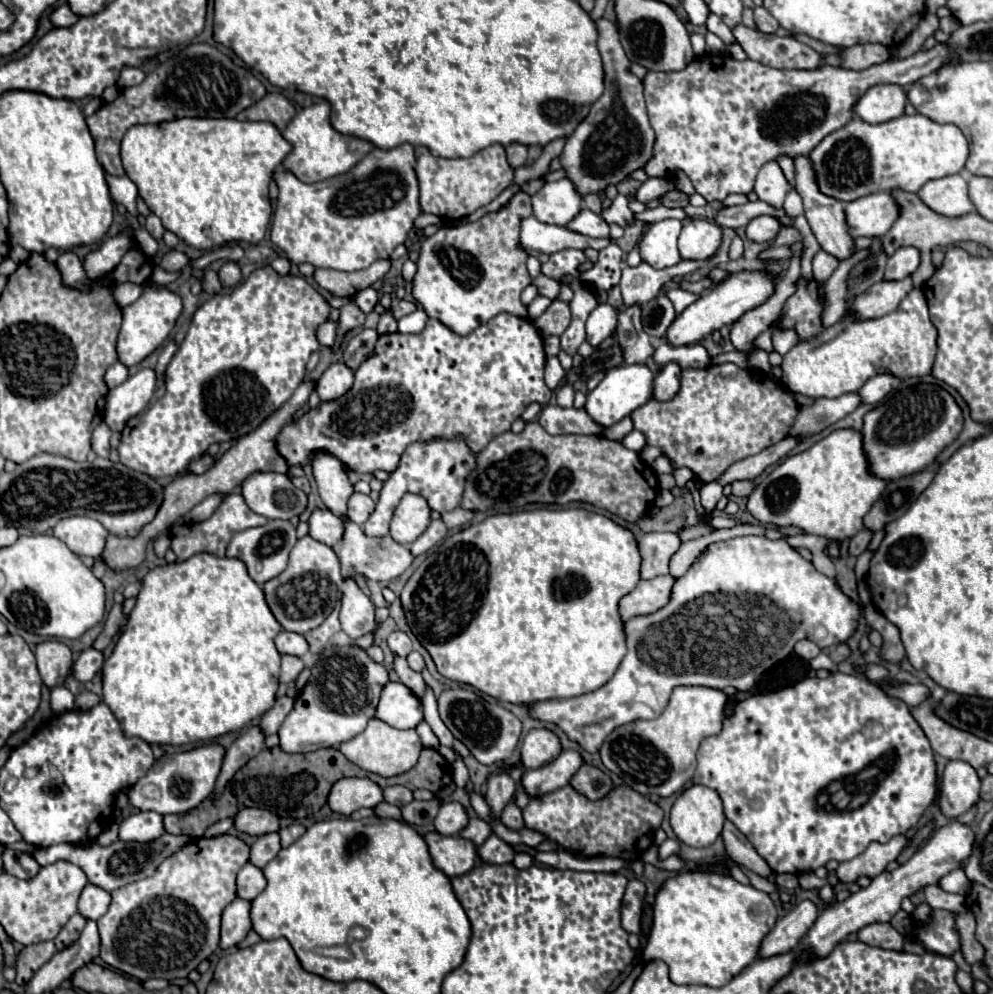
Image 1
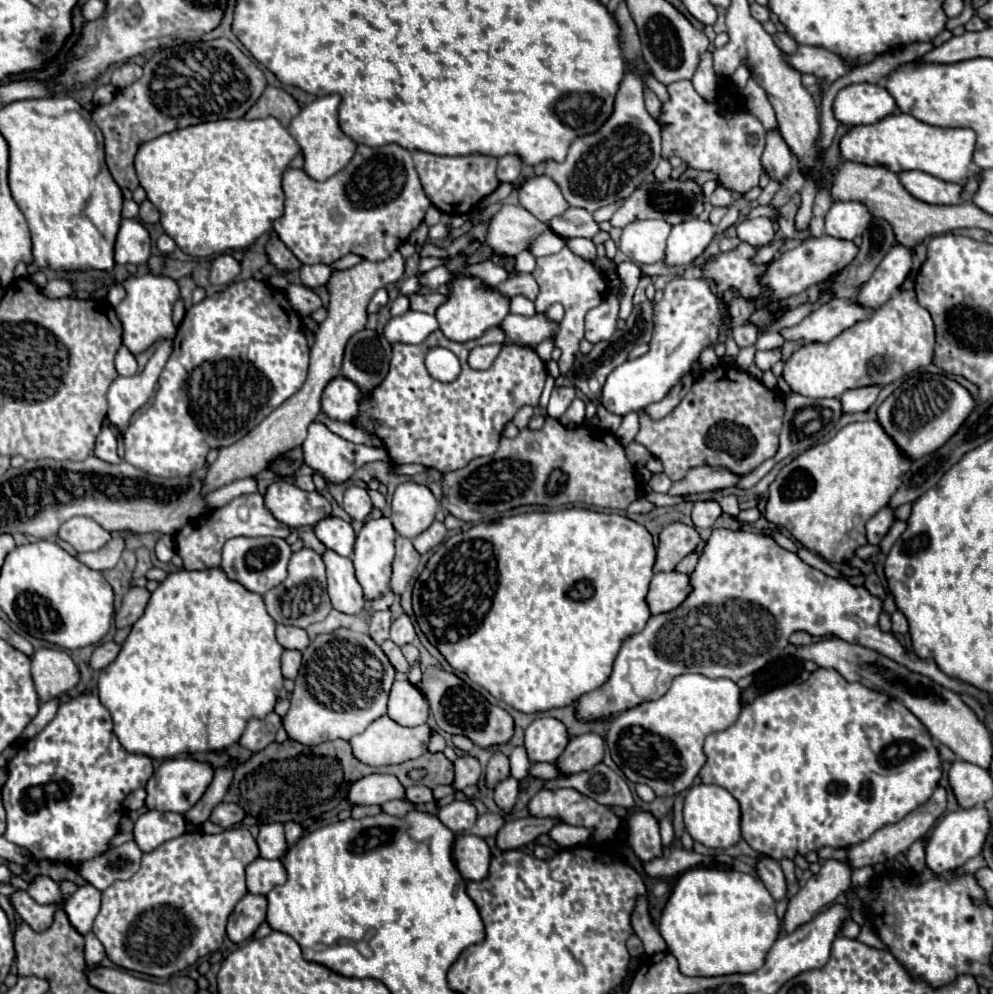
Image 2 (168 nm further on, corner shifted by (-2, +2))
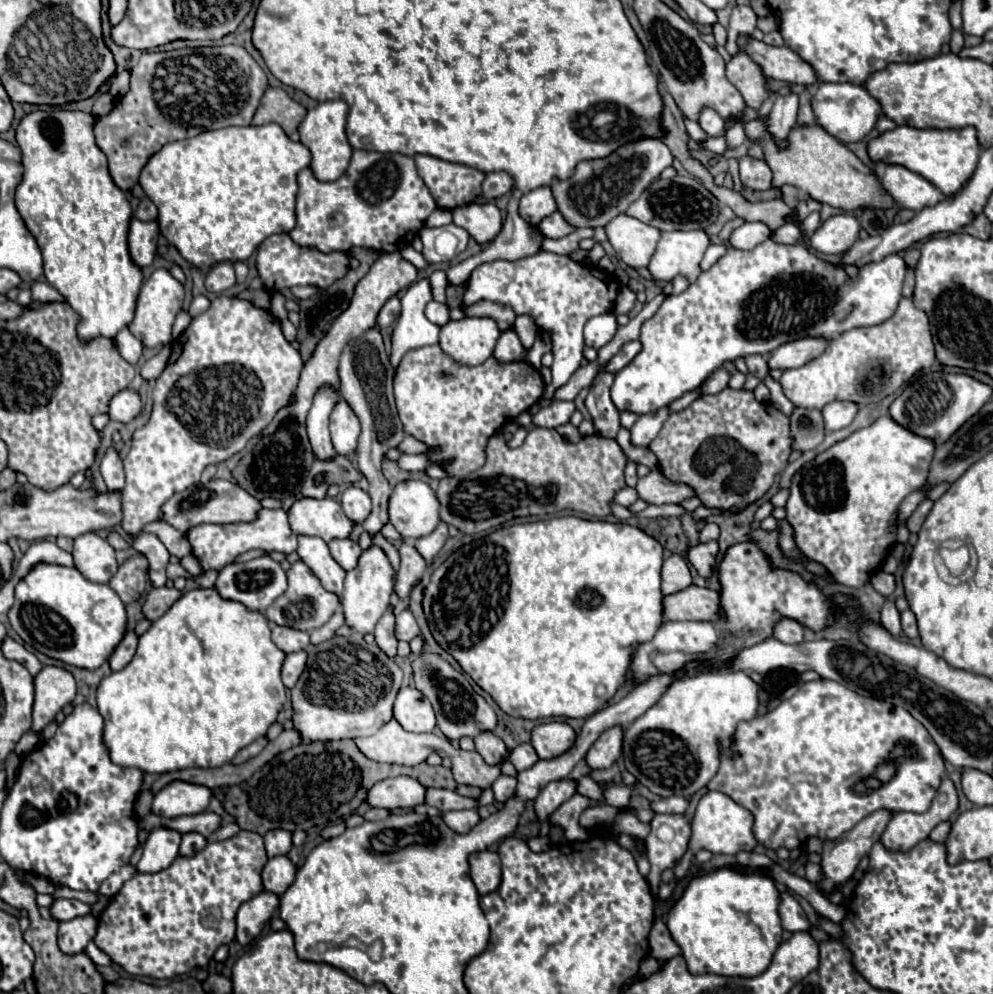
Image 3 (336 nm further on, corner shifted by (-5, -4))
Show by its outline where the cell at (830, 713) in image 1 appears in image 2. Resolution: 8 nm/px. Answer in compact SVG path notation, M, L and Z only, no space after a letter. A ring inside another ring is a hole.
M816 669L804 683L798 685L786 685L774 691L768 691L760 697L756 697L750 705L746 705L734 725L730 725L726 731L712 733L706 737L704 753L708 755L706 765L700 771L702 783L708 785L720 785L724 787L732 797L738 799L742 809L742 837L744 841L754 849L760 851L776 861L788 857L794 859L794 855L806 855L808 851L818 851L820 847L850 847L860 841L866 841L874 831L884 827L886 823L896 823L902 817L906 817L910 811L920 807L930 799L934 793L934 787L938 785L942 777L942 763L938 757L938 749L928 735L928 731L922 727L922 723L906 709L902 703L876 693L864 685L850 683L838 675L834 669Z

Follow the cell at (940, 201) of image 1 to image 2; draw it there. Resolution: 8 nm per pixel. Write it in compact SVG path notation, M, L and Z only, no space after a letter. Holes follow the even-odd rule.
M902 171L898 173L898 179L906 187L906 191L910 191L910 195L932 205L956 205L960 203L960 195L964 189L962 185L946 183L924 171Z

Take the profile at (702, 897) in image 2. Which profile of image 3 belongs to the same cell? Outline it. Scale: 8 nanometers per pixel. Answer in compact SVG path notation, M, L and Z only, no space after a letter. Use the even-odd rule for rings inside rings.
M717 869L707 875L695 877L687 885L681 899L669 911L667 927L673 941L681 947L681 953L687 961L687 969L693 975L715 973L727 977L757 977L769 967L773 953L781 943L783 927L781 927L777 907L779 907L779 891L769 875Z

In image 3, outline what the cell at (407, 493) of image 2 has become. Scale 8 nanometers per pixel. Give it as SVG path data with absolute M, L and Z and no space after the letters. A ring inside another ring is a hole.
M425 481L399 483L389 499L389 521L407 541L429 535L441 523L435 491Z

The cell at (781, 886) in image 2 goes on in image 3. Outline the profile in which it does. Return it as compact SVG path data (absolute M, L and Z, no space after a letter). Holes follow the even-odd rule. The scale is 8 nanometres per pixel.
M783 891L781 895L781 905L779 905L779 917L781 917L781 923L783 923L783 929L795 933L795 931L807 931L811 925L809 925L809 919L807 915L803 913L801 905L793 899L793 895L789 895L787 891Z

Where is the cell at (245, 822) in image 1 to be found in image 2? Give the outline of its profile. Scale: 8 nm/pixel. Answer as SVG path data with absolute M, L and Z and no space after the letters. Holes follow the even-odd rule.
M220 803L218 807L214 807L214 811L210 813L210 821L222 825L224 829L234 827L236 823L242 821L246 813L236 805L236 803Z

